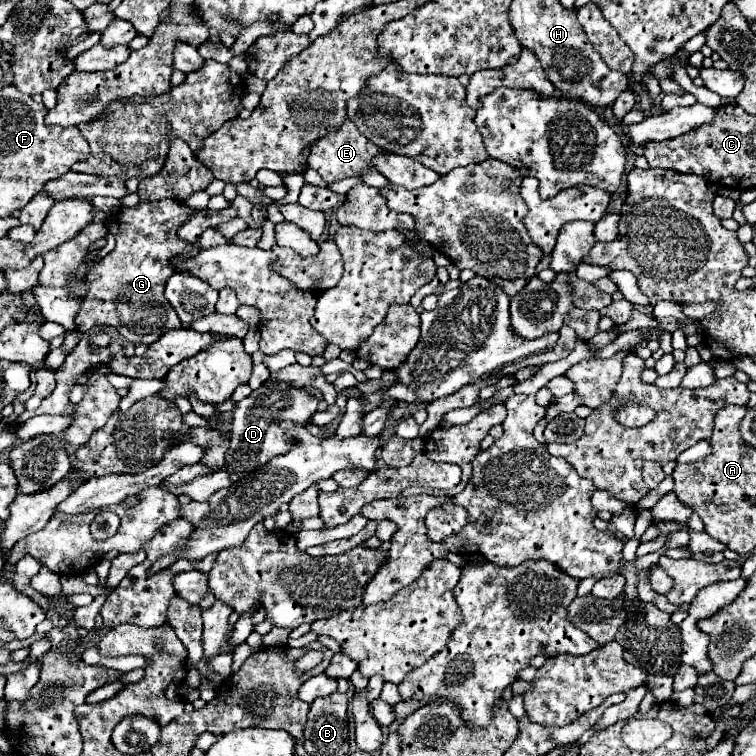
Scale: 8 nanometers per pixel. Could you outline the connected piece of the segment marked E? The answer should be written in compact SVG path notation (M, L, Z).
M348 120L344 122L344 126L340 126L340 130L336 130L336 134L328 134L328 138L320 138L320 142L312 144L312 152L308 156L308 168L316 170L326 182L338 182L342 178L360 176L366 168L374 170L370 162L378 154L382 154L382 150L374 146L368 138L364 138L358 132L358 128Z

